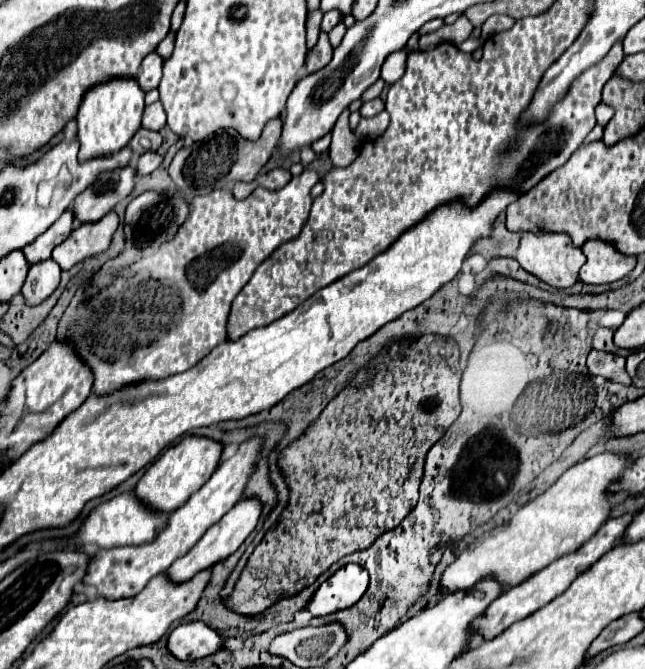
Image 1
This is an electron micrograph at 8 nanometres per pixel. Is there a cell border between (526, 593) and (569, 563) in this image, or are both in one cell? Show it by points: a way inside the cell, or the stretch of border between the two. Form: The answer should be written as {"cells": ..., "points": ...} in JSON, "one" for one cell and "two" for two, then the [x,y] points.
{"cells":"one","points":[[527,592]]}

